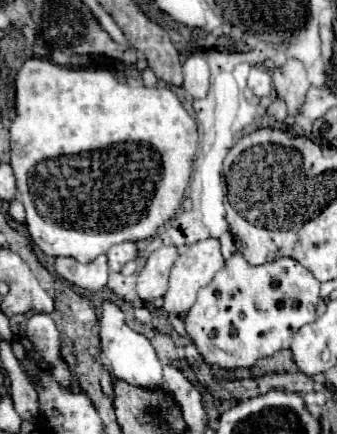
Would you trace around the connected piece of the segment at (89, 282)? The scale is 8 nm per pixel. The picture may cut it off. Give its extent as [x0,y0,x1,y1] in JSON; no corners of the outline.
[55,254,109,290]

